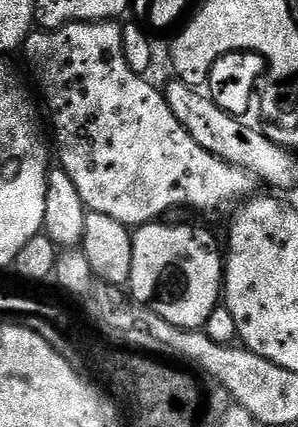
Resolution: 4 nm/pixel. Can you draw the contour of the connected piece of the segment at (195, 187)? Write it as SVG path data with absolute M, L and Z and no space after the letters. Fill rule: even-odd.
M100 20L34 30L26 37L25 52L30 72L46 99L50 120L54 123L57 163L72 180L89 211L108 214L108 218L116 218L116 222L127 226L141 226L165 217L162 215L173 208L229 213L251 195L250 173L204 150L204 146L188 134L176 114L172 114L165 95L157 92L146 76L136 75L128 66L128 58L124 58L121 23Z

